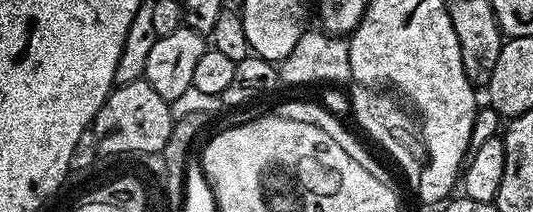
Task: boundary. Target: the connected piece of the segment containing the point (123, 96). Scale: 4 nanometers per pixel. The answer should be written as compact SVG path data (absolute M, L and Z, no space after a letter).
M146 80L133 81L127 85L120 85L111 89L104 107L94 117L92 132L98 141L99 154L106 153L154 153L161 154L168 143L168 135L172 135L175 119L170 114L170 102L157 94Z

